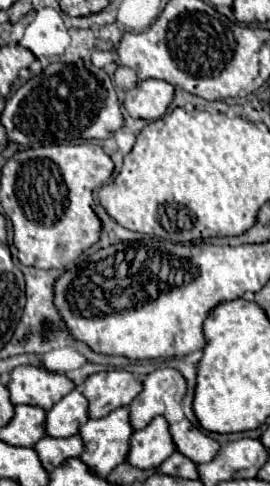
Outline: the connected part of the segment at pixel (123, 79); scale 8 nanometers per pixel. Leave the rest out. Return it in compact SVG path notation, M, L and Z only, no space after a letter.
M118 67L116 73L114 73L114 81L116 81L118 87L122 87L124 91L128 91L128 89L136 87L138 77L136 77L136 73L130 67Z

